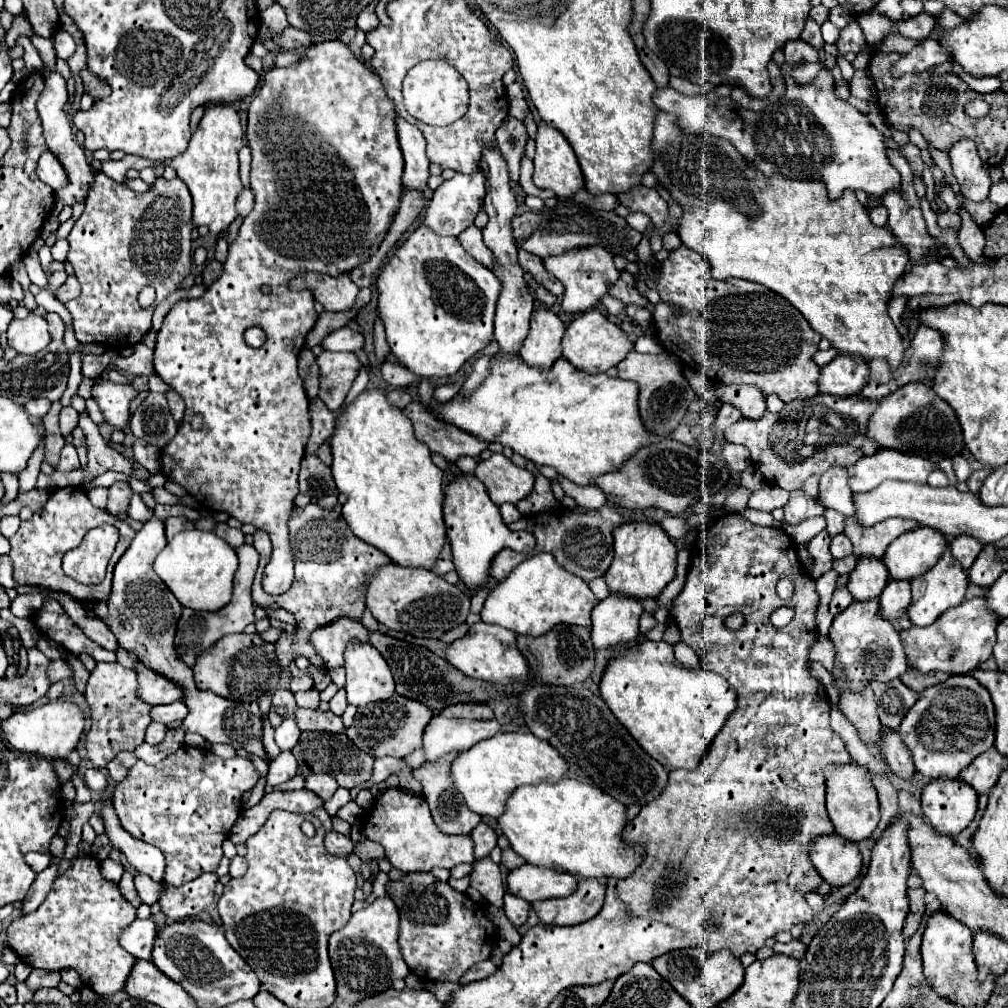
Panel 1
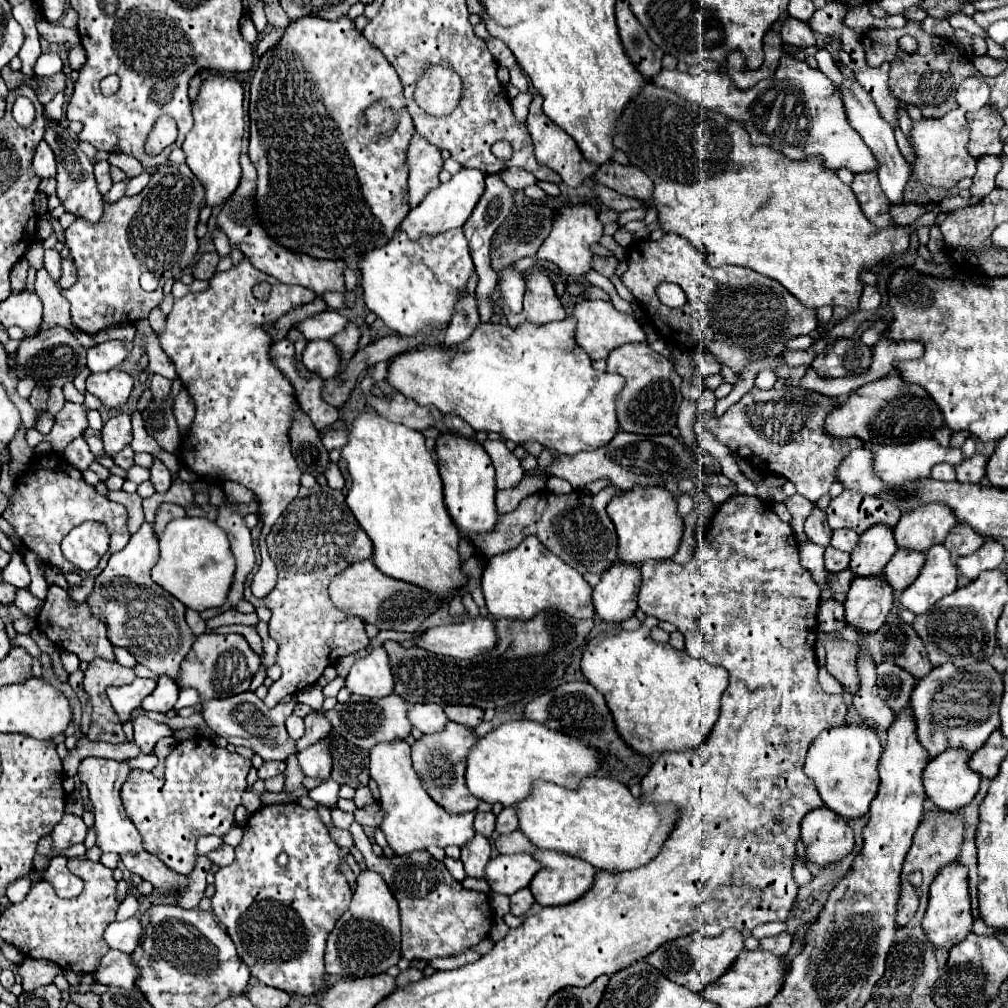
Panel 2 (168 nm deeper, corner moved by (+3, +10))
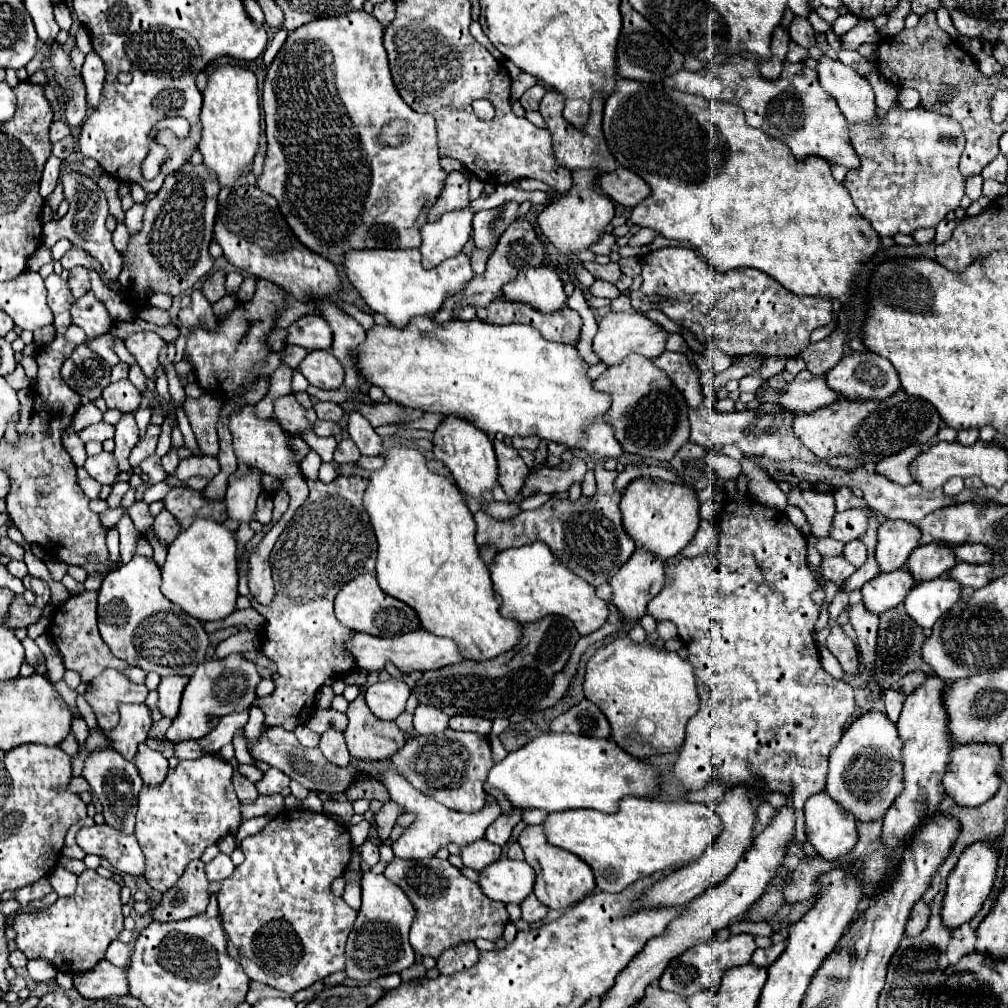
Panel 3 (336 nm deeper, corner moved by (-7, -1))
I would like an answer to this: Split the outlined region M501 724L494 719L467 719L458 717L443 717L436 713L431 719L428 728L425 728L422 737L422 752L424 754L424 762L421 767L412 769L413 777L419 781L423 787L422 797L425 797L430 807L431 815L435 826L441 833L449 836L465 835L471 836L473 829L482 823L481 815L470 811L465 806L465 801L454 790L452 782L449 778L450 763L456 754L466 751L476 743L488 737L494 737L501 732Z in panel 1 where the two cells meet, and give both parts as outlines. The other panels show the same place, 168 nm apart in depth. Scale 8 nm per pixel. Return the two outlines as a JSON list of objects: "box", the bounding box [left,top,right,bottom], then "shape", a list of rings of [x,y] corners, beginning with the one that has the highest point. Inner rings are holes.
[{"box":[422,713,501,763],"shape":[[[436,713],[422,737],[424,762],[436,763],[452,753],[458,754],[488,737],[501,732],[501,724],[494,719],[443,717]]]},{"box":[412,753,482,836],"shape":[[[452,753],[441,758],[440,761],[436,763],[423,762],[421,767],[412,769],[412,776],[416,781],[419,781],[421,787],[423,787],[422,797],[425,797],[425,800],[430,807],[435,826],[439,831],[449,836],[471,836],[473,829],[476,829],[477,825],[482,823],[481,815],[470,811],[469,808],[465,806],[465,801],[461,798],[461,794],[458,794],[457,790],[454,790],[452,782],[450,782],[450,763],[455,757],[456,754]]]}]

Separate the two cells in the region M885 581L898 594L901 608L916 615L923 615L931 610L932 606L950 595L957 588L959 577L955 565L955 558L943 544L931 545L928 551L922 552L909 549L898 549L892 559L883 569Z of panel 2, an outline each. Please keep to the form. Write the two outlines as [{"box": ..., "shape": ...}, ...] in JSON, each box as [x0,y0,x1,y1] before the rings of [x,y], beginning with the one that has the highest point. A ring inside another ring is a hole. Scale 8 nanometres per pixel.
[{"box":[898,544,959,615],"shape":[[[943,544],[931,545],[925,551],[926,562],[918,577],[898,593],[901,608],[923,615],[957,588],[959,577],[955,558]]]},{"box":[883,549,926,594],"shape":[[[898,549],[883,569],[885,581],[896,594],[906,589],[918,577],[926,562],[925,552],[909,549]]]}]

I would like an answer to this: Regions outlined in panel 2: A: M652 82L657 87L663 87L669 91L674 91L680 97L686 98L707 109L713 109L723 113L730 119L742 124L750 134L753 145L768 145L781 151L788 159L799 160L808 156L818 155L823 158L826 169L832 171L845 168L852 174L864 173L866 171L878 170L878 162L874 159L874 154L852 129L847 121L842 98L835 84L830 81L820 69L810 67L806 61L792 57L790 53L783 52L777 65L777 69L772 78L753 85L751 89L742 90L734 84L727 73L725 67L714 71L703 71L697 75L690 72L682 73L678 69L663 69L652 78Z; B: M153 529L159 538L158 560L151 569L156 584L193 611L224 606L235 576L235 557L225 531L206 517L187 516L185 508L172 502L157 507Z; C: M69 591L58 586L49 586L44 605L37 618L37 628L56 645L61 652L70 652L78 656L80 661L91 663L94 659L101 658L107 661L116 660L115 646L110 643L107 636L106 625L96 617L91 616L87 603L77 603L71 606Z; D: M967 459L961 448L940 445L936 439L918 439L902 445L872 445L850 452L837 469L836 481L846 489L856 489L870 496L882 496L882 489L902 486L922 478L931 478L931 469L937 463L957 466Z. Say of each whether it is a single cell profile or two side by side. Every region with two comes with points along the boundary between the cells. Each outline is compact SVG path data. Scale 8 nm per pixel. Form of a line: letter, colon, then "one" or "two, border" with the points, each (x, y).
A: one
B: two, border (186, 516), (174, 518), (163, 529), (159, 538)
C: one
D: two, border (869, 447), (873, 455), (874, 471), (889, 487)

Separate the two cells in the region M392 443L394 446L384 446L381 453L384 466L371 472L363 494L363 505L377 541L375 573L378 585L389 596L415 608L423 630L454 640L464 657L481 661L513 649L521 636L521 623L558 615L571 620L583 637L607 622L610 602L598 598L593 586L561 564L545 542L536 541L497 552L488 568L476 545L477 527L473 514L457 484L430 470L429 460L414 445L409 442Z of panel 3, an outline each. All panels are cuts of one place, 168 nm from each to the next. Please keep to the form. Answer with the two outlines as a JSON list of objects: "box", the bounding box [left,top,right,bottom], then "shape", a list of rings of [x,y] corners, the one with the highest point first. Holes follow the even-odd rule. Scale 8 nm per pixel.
[{"box":[363,442,521,661],"shape":[[[392,442],[394,446],[384,446],[384,451],[381,455],[384,458],[384,466],[379,470],[371,472],[371,476],[368,479],[368,486],[363,494],[363,505],[365,513],[368,514],[370,519],[370,525],[374,530],[374,535],[377,541],[377,561],[375,566],[375,573],[378,579],[378,585],[384,592],[387,592],[389,596],[393,596],[401,602],[405,602],[408,606],[416,609],[417,616],[420,618],[421,628],[432,633],[432,635],[442,636],[454,640],[460,651],[469,660],[481,661],[496,658],[499,654],[507,652],[513,649],[513,646],[518,643],[521,636],[521,623],[517,620],[506,619],[500,615],[500,605],[502,599],[496,592],[491,581],[489,568],[479,554],[479,546],[476,545],[475,534],[477,527],[473,520],[473,514],[468,509],[466,504],[467,499],[462,495],[460,489],[457,488],[457,484],[454,484],[452,480],[446,478],[442,474],[433,472],[428,467],[429,460],[426,456],[420,452],[414,445],[409,442]]]},{"box":[489,541,610,637],"shape":[[[536,541],[526,546],[510,548],[497,552],[495,556],[489,572],[494,592],[502,599],[499,611],[504,618],[517,620],[518,623],[531,623],[548,615],[558,615],[571,620],[580,633],[580,637],[590,635],[607,622],[610,602],[598,598],[593,586],[561,564],[545,542]]]}]

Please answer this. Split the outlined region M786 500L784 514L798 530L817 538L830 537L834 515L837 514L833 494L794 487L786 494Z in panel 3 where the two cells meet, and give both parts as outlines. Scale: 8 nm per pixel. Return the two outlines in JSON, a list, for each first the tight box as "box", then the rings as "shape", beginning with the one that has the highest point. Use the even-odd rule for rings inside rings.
[{"box":[786,489,835,538],"shape":[[[791,489],[786,494],[787,504],[798,505],[810,524],[811,534],[817,538],[829,538],[835,510],[834,495],[831,493],[814,492],[813,489]]]},{"box":[783,504,812,535],"shape":[[[787,504],[783,511],[784,514],[786,514],[786,518],[788,518],[804,535],[812,533],[810,524],[808,524],[805,517],[806,515],[801,512],[802,510],[798,505]]]}]

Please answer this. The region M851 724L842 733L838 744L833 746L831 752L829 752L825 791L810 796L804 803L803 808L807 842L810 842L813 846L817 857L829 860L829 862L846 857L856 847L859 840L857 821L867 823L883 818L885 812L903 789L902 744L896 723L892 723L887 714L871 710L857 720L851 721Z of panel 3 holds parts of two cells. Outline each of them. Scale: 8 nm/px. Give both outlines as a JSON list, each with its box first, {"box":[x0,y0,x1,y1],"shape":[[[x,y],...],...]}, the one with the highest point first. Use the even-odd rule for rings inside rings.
[{"box":[825,710,902,823],"shape":[[[877,710],[867,711],[857,720],[851,721],[851,724],[842,733],[838,744],[833,746],[831,752],[829,752],[825,791],[832,800],[840,804],[841,808],[851,812],[857,821],[867,823],[883,818],[885,812],[893,804],[894,799],[902,792],[902,744],[896,723],[892,723],[887,714],[883,714],[883,712]]]},{"box":[804,791,858,860],"shape":[[[826,791],[810,796],[804,803],[805,832],[807,842],[813,846],[816,856],[824,860],[838,860],[846,857],[858,842],[857,820],[848,810],[840,807]]]}]

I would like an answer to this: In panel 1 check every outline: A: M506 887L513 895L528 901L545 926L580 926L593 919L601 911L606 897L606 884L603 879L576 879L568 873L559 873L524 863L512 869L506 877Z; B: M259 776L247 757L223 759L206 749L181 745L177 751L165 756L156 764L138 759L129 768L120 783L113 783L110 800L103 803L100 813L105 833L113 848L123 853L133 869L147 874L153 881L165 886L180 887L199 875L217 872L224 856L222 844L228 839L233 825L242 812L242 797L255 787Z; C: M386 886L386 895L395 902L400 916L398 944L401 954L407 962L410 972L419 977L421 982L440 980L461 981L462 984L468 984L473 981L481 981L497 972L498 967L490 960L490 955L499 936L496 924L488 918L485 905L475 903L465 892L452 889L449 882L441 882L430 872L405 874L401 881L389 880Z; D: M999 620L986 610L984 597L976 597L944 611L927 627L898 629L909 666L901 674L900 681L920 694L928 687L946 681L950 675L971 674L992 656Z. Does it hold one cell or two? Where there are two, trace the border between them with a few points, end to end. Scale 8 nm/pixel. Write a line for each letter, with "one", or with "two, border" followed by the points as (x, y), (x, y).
A: two, border (578, 879), (576, 888), (567, 896), (534, 900), (529, 903)
B: two, border (110, 799), (120, 826), (135, 838), (153, 844), (161, 852), (165, 860), (164, 882)
C: two, border (489, 960), (477, 962), (461, 980)
D: two, border (909, 667), (921, 673), (943, 671), (950, 674)

